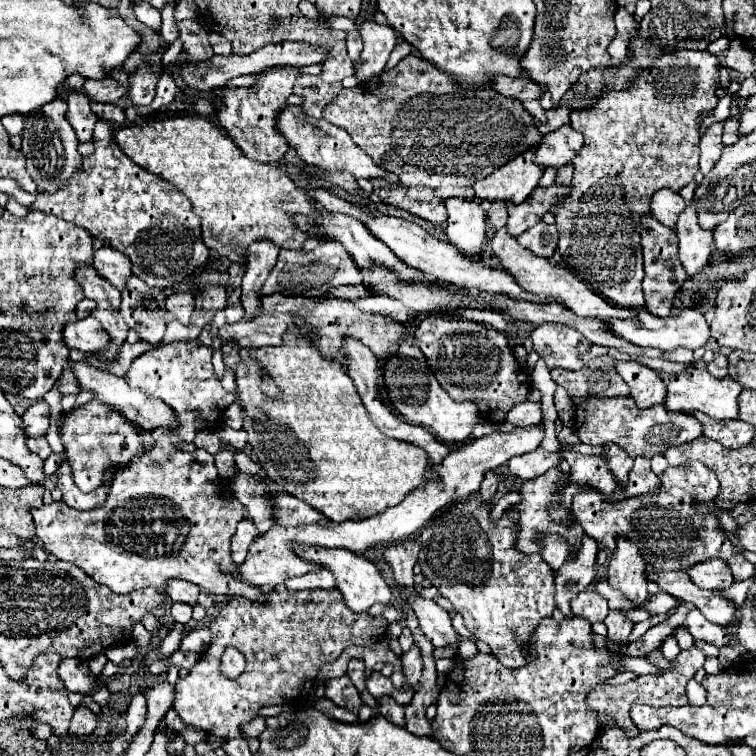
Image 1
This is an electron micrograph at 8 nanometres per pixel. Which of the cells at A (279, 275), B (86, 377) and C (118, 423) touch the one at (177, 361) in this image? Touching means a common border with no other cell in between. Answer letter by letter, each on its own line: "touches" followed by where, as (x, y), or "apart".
A: apart
B: touches (154, 397)
C: apart

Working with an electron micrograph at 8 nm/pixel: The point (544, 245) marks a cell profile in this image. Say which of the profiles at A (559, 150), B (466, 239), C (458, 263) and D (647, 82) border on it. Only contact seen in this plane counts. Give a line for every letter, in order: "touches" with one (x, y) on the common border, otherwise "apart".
A: apart
B: apart
C: apart
D: touches (558, 235)

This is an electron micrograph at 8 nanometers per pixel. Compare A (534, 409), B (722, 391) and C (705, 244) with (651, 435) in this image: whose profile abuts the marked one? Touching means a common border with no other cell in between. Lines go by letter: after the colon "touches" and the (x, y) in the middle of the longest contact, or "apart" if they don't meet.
A: apart
B: touches (676, 411)
C: apart

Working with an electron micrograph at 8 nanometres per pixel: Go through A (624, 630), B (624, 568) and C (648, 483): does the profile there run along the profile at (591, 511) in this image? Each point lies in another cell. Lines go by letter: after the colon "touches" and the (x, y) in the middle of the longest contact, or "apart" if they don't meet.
A: apart
B: touches (633, 543)
C: touches (647, 492)

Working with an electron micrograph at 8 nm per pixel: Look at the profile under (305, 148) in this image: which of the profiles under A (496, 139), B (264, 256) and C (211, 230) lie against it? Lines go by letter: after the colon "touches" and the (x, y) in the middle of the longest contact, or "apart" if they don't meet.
A: touches (353, 141)
B: apart
C: touches (298, 155)

